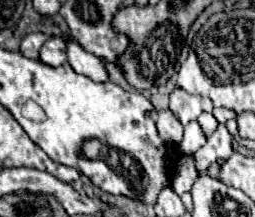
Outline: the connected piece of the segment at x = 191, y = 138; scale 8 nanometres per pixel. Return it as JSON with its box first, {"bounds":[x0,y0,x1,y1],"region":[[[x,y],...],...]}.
{"bounds":[187,121,205,153],"region":[[[191,121],[189,123],[189,129],[187,129],[187,153],[195,153],[199,147],[205,145],[205,139],[203,139],[203,131],[199,127],[197,121]]]}

